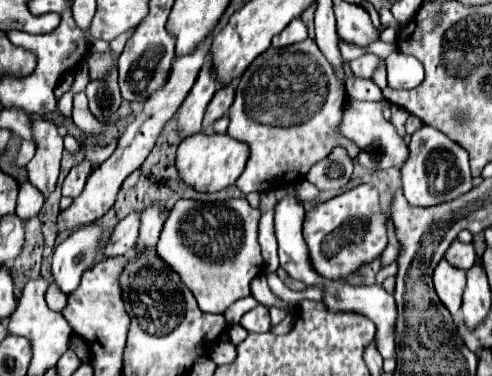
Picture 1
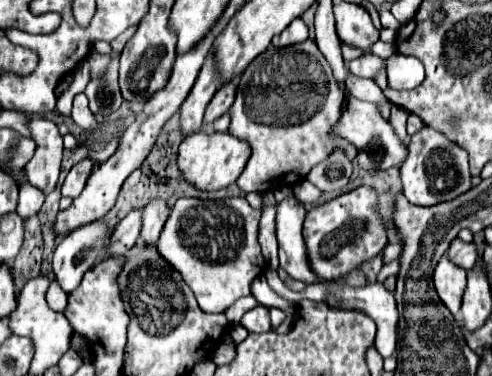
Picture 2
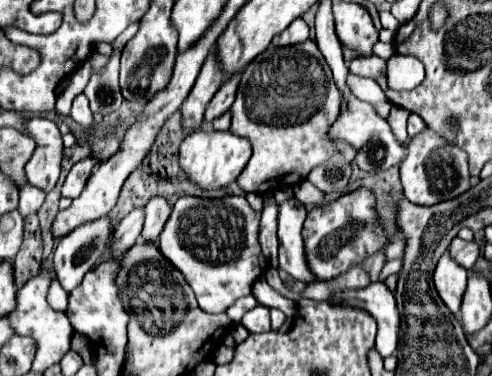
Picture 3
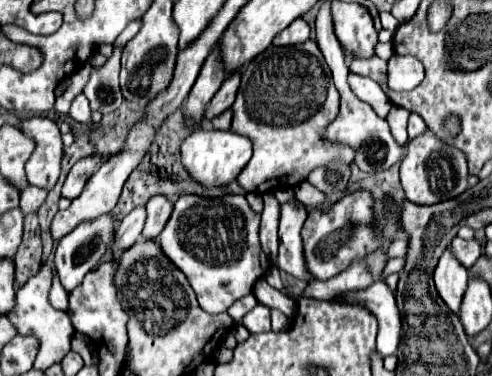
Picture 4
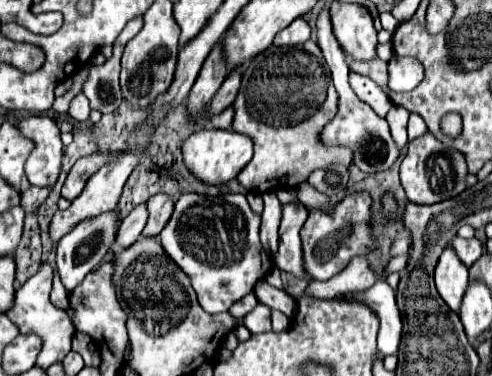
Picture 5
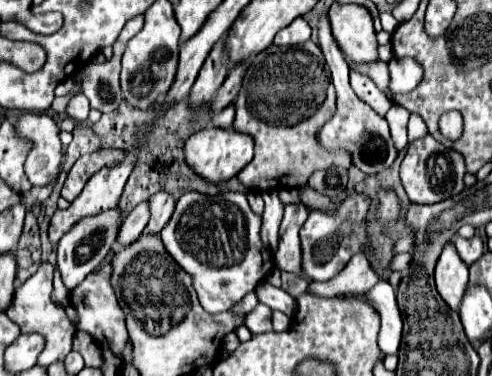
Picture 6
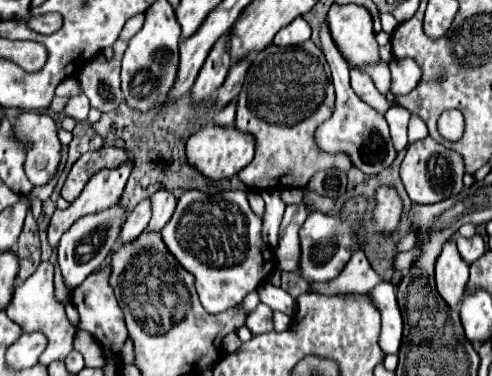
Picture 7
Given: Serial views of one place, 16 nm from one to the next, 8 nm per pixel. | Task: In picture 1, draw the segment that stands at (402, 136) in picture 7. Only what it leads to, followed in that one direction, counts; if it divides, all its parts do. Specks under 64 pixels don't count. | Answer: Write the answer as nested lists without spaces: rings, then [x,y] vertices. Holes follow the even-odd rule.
[[[393,104],[391,105],[391,113],[391,123],[396,128],[397,132],[400,132],[400,136],[406,136],[406,132],[404,132],[404,122],[406,122],[406,118],[408,118],[410,114]]]

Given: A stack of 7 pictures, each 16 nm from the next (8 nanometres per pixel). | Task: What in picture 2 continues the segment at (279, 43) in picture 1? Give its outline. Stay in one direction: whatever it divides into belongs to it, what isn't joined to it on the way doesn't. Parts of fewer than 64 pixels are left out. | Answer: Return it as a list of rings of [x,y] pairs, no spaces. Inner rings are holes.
[[[296,18],[296,20],[292,20],[292,22],[288,24],[288,28],[284,28],[284,32],[282,32],[280,36],[276,36],[276,38],[272,40],[272,44],[274,44],[276,48],[282,48],[282,46],[290,46],[290,44],[302,42],[302,40],[306,40],[306,38],[308,38],[308,26],[306,26],[300,18]]]

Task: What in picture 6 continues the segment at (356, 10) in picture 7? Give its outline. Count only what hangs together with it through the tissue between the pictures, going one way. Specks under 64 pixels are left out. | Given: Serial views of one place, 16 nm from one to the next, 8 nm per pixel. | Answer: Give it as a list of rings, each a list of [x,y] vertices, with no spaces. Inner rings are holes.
[[[340,4],[330,6],[332,34],[344,56],[352,62],[372,62],[378,60],[376,30],[372,26],[372,16],[364,6]]]

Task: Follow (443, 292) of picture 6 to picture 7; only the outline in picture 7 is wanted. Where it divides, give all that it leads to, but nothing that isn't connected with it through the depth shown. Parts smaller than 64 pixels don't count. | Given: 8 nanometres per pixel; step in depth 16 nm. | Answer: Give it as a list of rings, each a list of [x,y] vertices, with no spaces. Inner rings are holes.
[[[454,240],[446,242],[440,258],[436,260],[436,290],[450,308],[458,308],[464,296],[468,284],[468,268],[470,266],[460,260]]]

